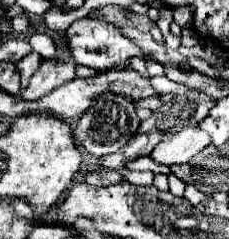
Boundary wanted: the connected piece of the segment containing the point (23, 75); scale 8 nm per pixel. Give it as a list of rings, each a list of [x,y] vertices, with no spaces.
[[[30,52],[30,54],[28,54],[28,56],[24,56],[20,62],[16,62],[16,66],[18,66],[18,70],[20,70],[20,84],[22,84],[22,88],[26,88],[26,84],[28,84],[28,80],[30,80],[30,76],[38,70],[40,60],[42,60],[42,56],[40,56],[40,54]]]

